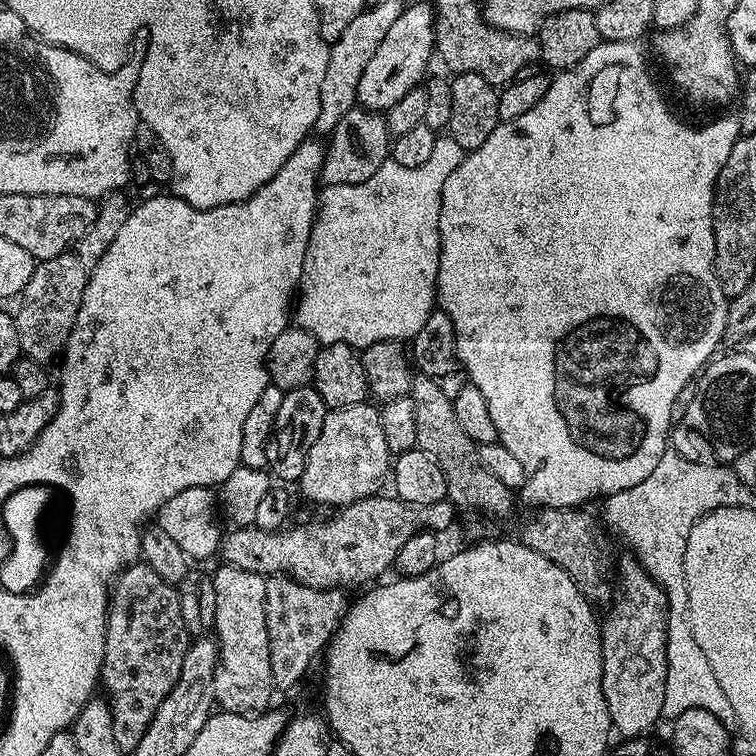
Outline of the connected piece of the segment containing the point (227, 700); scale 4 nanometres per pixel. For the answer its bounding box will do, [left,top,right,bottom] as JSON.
[211,563,274,715]

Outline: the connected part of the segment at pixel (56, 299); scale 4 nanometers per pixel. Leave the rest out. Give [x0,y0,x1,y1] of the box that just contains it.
[14,191,130,366]

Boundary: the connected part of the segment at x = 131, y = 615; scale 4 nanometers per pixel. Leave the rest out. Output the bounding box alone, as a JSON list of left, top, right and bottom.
[100,564,190,754]

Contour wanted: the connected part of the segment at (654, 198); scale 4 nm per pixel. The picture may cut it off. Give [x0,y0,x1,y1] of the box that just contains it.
[436,40,742,508]

